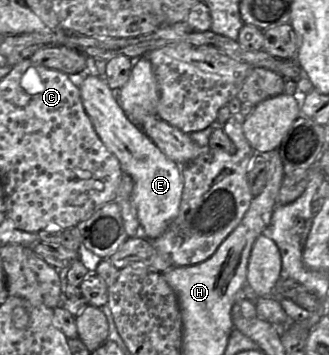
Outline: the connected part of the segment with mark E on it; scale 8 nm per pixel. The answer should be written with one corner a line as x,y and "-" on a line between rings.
96,73
85,74
78,79
78,86
83,107
98,137
117,157
122,172
133,179
131,199
144,237
149,240
158,238
179,212
184,186
181,166
170,160
139,127
129,120
118,103
118,90
112,90
104,77

